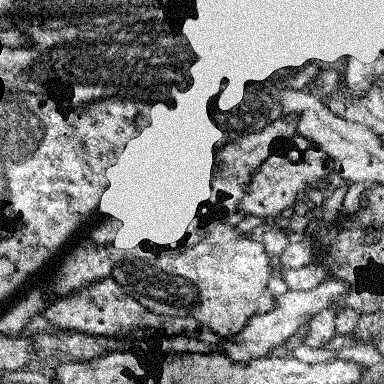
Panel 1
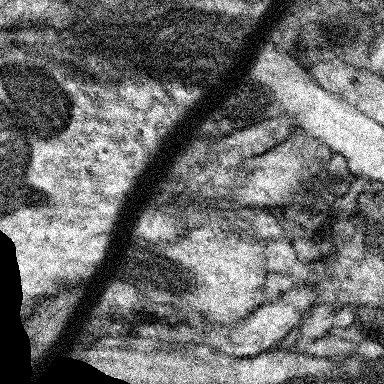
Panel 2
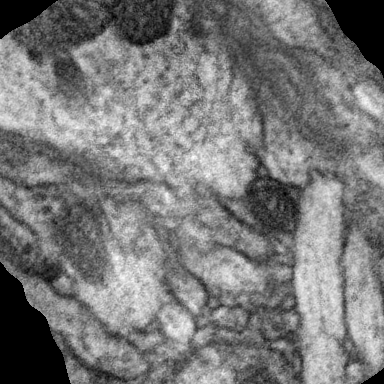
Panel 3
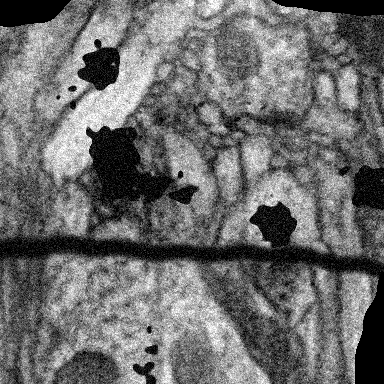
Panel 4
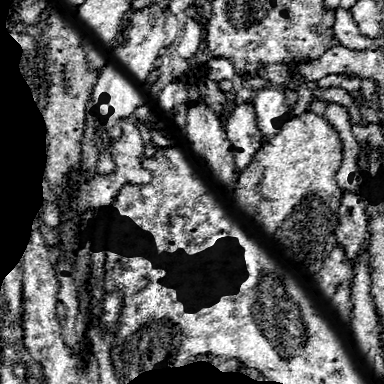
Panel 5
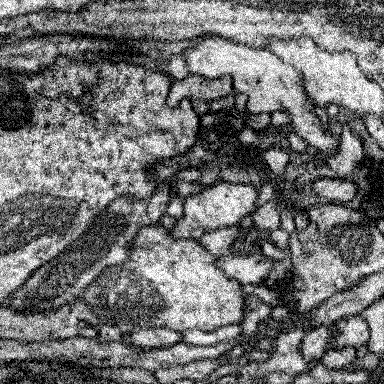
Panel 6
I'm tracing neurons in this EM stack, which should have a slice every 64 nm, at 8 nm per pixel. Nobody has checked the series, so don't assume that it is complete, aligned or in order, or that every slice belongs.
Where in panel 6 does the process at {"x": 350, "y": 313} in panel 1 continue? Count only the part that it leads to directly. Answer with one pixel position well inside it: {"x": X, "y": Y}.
{"x": 316, "y": 342}

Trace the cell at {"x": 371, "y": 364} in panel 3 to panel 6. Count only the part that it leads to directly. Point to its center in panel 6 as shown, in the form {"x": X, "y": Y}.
{"x": 329, "y": 77}

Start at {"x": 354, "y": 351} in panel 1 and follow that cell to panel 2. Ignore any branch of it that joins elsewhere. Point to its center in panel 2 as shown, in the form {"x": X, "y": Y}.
{"x": 370, "y": 348}

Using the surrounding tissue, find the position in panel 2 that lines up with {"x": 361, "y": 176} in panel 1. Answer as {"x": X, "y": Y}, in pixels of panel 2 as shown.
{"x": 373, "y": 175}

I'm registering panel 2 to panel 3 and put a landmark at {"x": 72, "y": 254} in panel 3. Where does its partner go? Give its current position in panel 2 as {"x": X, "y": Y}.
{"x": 144, "y": 286}

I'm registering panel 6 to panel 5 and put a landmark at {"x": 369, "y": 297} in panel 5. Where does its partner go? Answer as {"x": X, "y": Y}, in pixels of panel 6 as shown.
{"x": 69, "y": 359}

